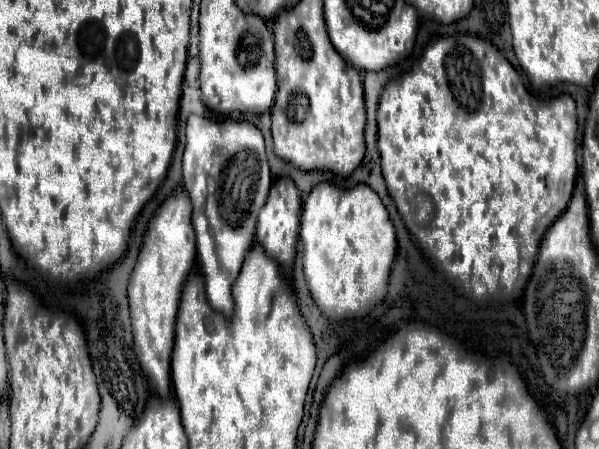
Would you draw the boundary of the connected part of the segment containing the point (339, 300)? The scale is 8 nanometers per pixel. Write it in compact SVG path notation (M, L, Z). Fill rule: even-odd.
M330 182L316 184L302 208L300 240L304 246L304 276L308 290L312 294L312 300L328 320L340 322L350 318L350 314L370 312L386 298L388 276L396 254L396 234L384 204L370 186L358 184L346 190Z

